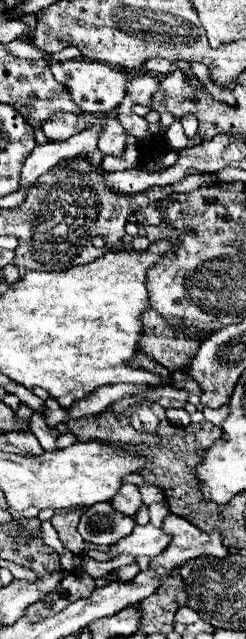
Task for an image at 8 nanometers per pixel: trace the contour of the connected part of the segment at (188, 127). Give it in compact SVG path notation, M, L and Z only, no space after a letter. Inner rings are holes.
M194 115L182 117L182 127L184 127L184 133L186 133L188 139L194 139L198 135L198 123L196 123Z

